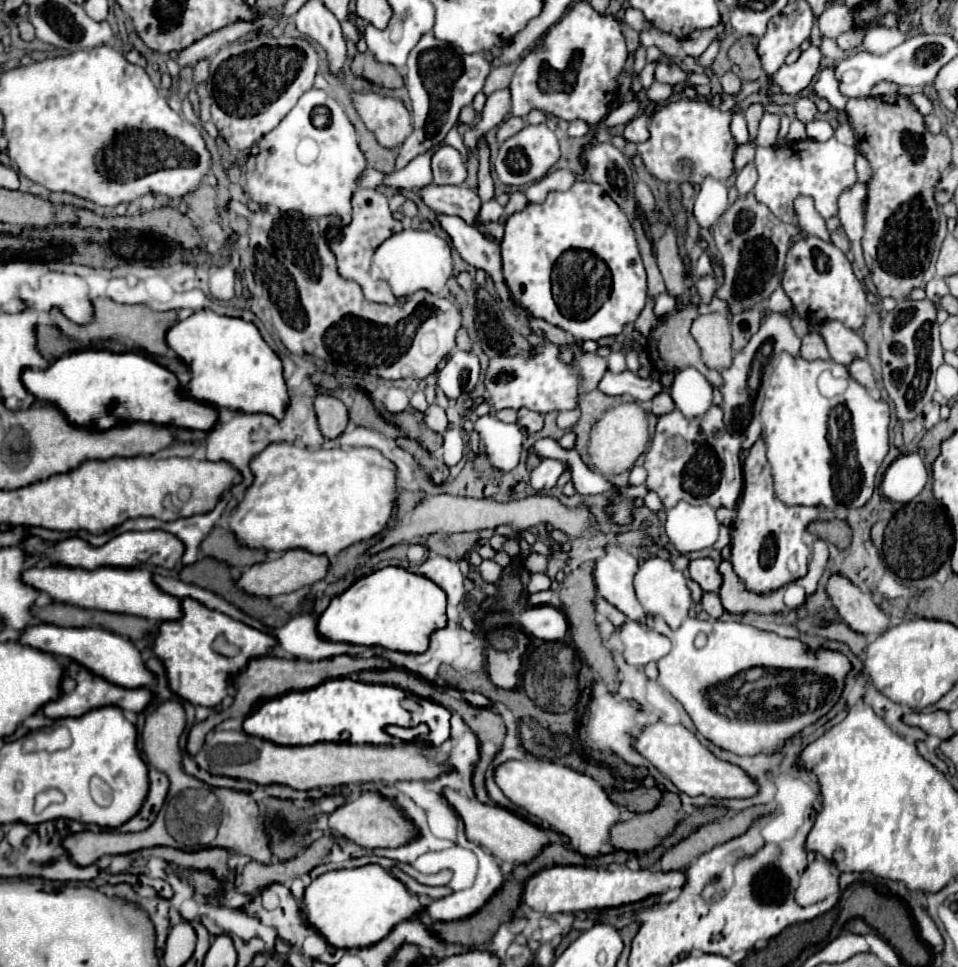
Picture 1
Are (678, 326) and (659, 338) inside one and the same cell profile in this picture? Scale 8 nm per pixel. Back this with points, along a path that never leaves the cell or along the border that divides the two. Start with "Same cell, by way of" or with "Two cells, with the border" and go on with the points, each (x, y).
Same cell, by way of (666, 331)

